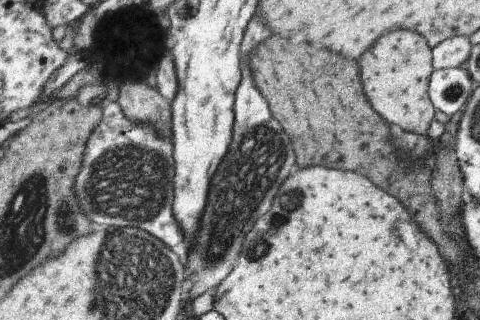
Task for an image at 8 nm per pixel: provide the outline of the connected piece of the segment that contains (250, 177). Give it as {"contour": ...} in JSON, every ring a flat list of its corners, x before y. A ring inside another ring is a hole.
{"contour":[[255,16,253,22,249,24,249,30,245,34,245,42,243,42,243,48,241,48,241,58,243,58,241,68,243,68,245,78,243,78,243,82,239,86,239,92,237,92,236,124,234,125,231,148,228,157,225,157,225,160,221,162,221,168,217,170,216,177,213,178,212,189,209,190,209,202,207,208,205,208,205,218,201,222,200,237,197,238,197,246,193,246,191,254,186,254,185,265,189,272,188,282,191,299,197,298,201,294,213,293,223,284,223,280,227,279,229,274,233,272,233,268,237,266,243,240,247,238,249,230,253,230,257,220,271,210,273,200,277,198,283,182,291,174,297,172,295,170,297,160,295,160,293,142,291,142,289,134,281,128,281,124,277,124,277,120,271,114,269,102,265,100,265,96,261,94,261,90,255,84,253,68,251,68,251,62,249,62,251,52,257,46,261,46,269,36,271,36,269,28,265,28,263,22,259,20,259,16]]}

